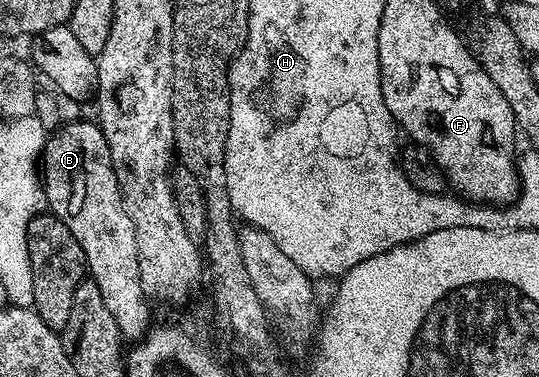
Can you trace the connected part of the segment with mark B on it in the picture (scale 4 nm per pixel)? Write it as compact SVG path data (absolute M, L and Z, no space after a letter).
M76 120L73 124L64 122L47 137L42 157L42 183L51 215L59 218L66 230L70 230L74 238L78 238L78 246L82 246L84 251L87 275L98 286L110 314L114 314L114 322L118 322L121 337L128 342L143 340L150 327L150 300L142 286L138 270L138 238L134 238L134 222L130 222L130 214L126 214L126 206L110 158L110 146L99 123L92 121L91 124L88 120Z

